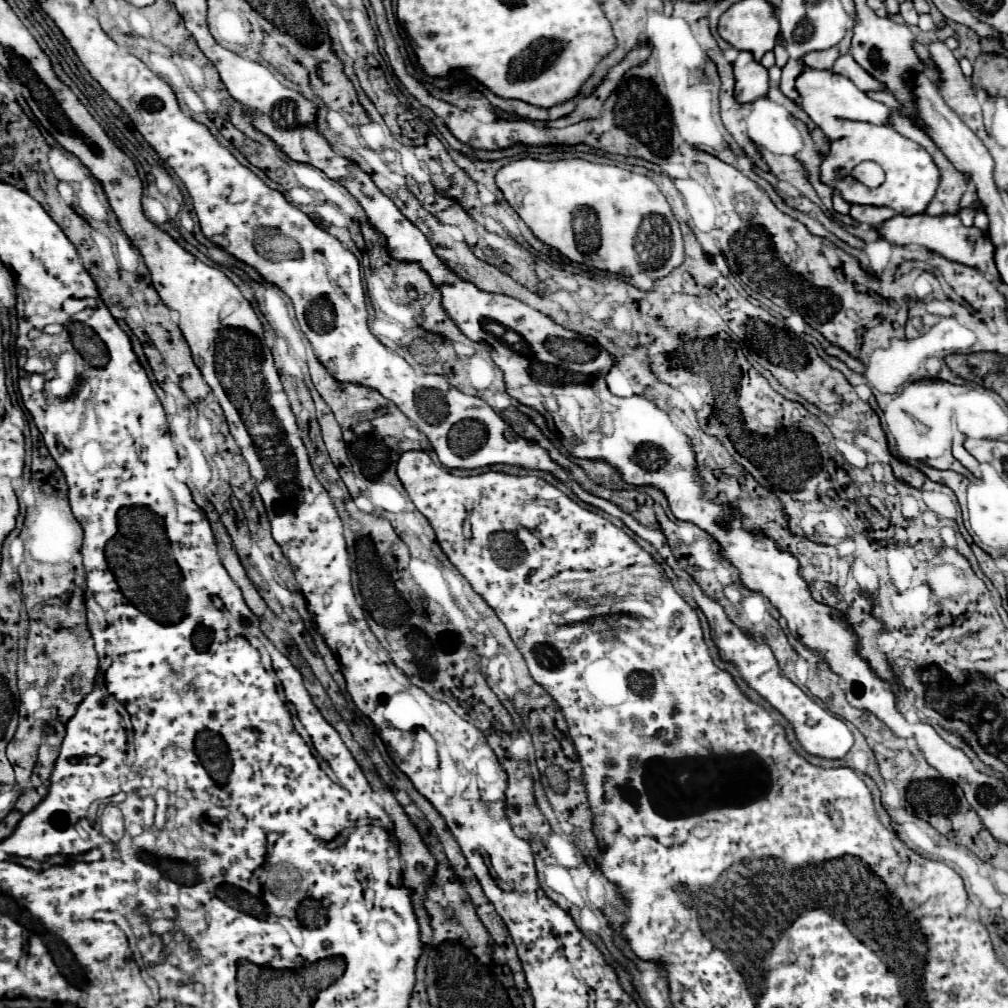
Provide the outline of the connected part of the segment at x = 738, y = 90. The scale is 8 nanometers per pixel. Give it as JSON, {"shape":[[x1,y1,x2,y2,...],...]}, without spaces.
{"shape":[[741,51,733,63,735,75,735,99,739,103,751,103,763,95,767,95,769,75,767,69,753,59,747,51]]}

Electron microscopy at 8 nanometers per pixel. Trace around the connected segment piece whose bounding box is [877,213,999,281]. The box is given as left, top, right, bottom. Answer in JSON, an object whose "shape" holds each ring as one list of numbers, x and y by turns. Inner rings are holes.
{"shape":[[919,213,919,215,895,215,893,219,885,221,879,229,877,229,879,237,893,243,893,245,923,245,927,249,931,249,933,253,939,253,951,261,969,265,979,269,981,273,993,275,999,281,997,275,997,267,993,263,993,245,989,243,989,239,975,227,963,227,961,219,957,215,941,215,941,217,931,217,927,213]]}

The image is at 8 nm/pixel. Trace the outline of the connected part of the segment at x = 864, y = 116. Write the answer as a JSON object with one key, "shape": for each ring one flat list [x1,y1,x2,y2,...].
{"shape":[[805,69,795,79,795,89,801,97,801,109,811,117,811,121,829,137,837,139,837,119,851,119,851,121,867,121,867,123,889,123,889,109,883,103,877,103,869,99,863,91,859,91,851,79,845,79,843,75,837,75,833,71,817,71,817,69]]}

